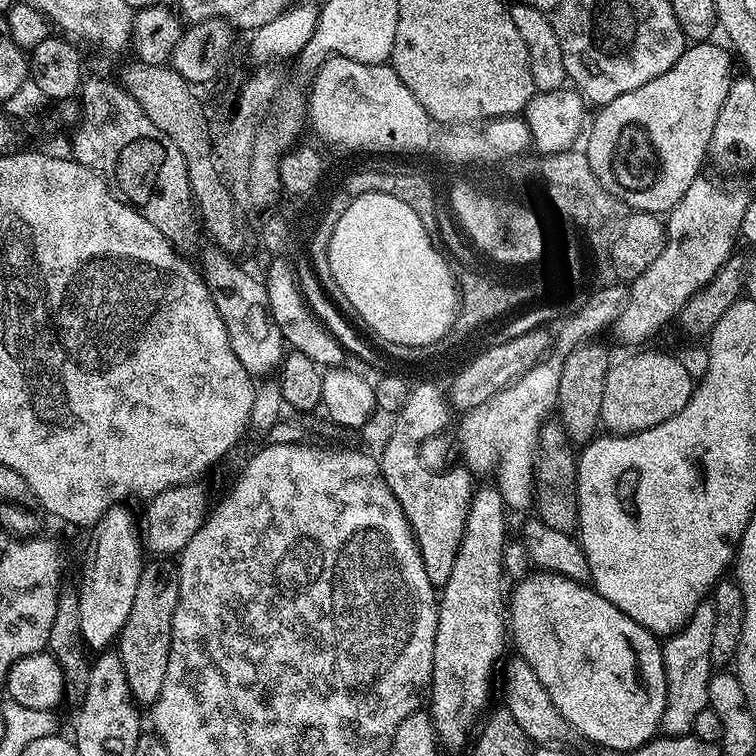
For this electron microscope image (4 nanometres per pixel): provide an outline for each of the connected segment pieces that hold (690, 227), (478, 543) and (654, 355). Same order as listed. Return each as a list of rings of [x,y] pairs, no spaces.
[[[698,178],[682,194],[679,204],[667,213],[666,239],[662,254],[627,289],[624,309],[614,325],[616,336],[624,344],[644,346],[659,328],[679,317],[686,302],[713,280],[729,263],[732,247],[738,241],[742,218],[749,197],[740,192],[727,192],[705,178]]]
[[[495,486],[477,487],[473,491],[472,503],[468,505],[466,530],[458,546],[458,558],[454,558],[454,570],[450,574],[450,582],[446,582],[446,586],[438,596],[438,630],[434,638],[430,715],[432,725],[436,728],[437,741],[443,747],[445,744],[452,752],[469,747],[482,717],[489,711],[492,671],[495,670],[496,663],[504,652],[504,640],[506,644],[506,588],[504,592],[503,586],[500,585],[500,575],[504,572],[504,539],[508,536],[508,524],[504,521],[504,512],[506,513],[506,505],[503,496]]]
[[[636,350],[633,356],[628,356],[625,360],[620,360],[611,365],[605,376],[605,390],[602,392],[602,404],[600,414],[600,424],[609,433],[618,436],[633,436],[635,432],[650,430],[666,418],[674,418],[678,410],[686,406],[692,397],[694,387],[694,377],[686,374],[686,366],[678,362],[678,358],[671,351],[668,352],[644,352],[648,350]]]

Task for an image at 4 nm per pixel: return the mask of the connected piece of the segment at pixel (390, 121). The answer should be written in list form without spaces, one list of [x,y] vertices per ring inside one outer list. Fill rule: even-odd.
[[[331,55],[320,65],[311,77],[312,93],[306,96],[306,116],[312,119],[312,128],[328,144],[337,144],[340,148],[401,149],[405,154],[420,152],[432,140],[433,121],[428,119],[426,110],[406,90],[402,78],[392,69],[391,63],[366,65],[354,62],[350,58]]]

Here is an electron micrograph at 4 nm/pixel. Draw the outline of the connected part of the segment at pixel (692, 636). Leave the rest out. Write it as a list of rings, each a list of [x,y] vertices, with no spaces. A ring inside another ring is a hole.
[[[711,603],[700,604],[679,632],[663,641],[664,669],[666,670],[666,704],[660,728],[666,736],[689,735],[694,718],[708,707],[708,683],[714,674],[710,645],[714,639],[716,609]]]

